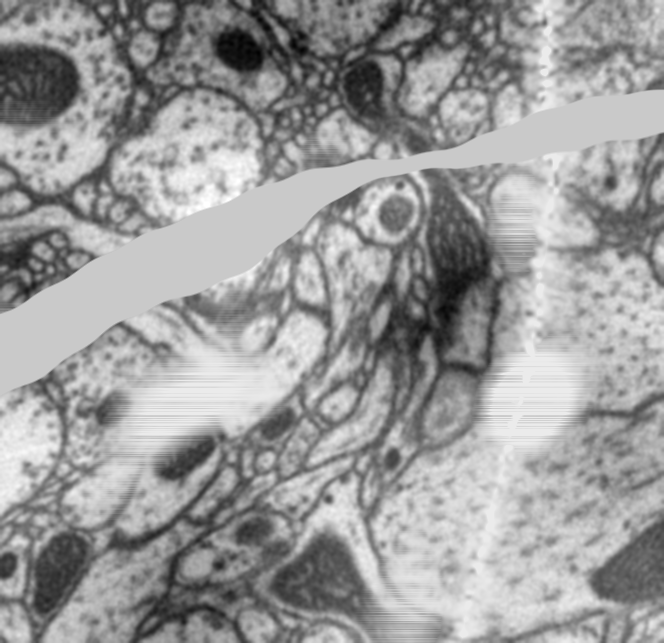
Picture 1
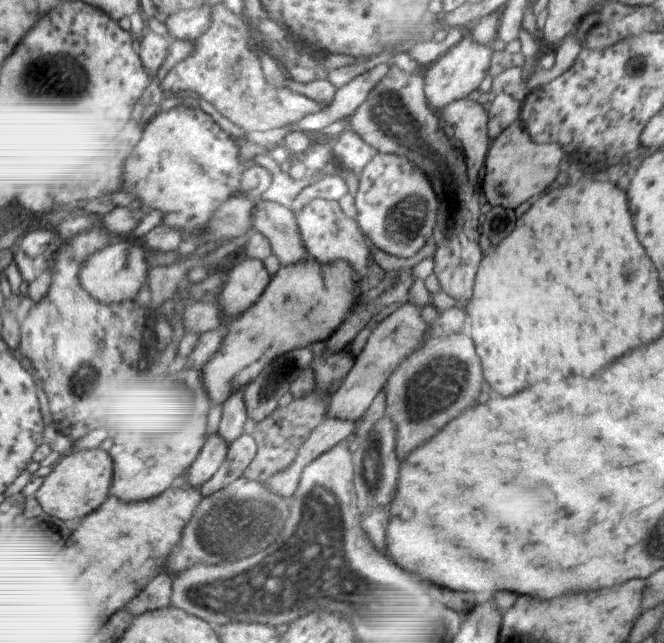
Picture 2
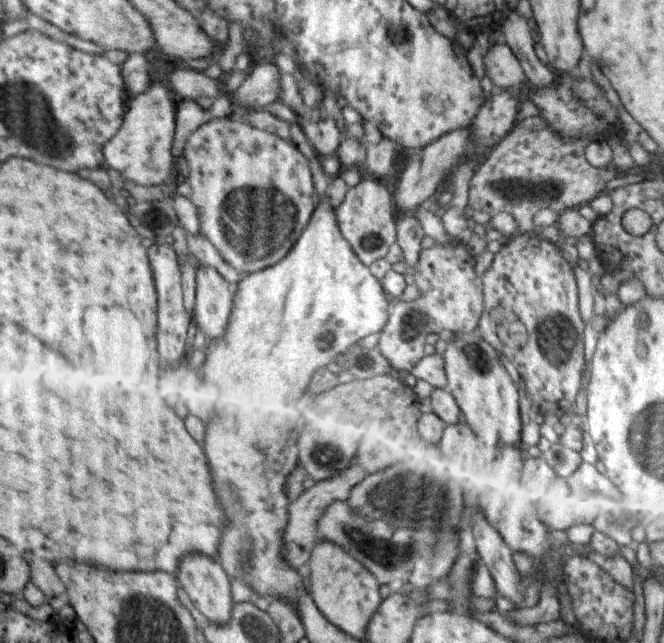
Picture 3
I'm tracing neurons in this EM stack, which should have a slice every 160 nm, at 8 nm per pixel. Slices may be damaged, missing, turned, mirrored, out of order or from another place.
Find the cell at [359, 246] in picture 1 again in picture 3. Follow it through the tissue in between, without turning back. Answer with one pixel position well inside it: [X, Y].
[366, 219]

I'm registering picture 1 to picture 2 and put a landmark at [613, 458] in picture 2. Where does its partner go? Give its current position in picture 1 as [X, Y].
[606, 486]

